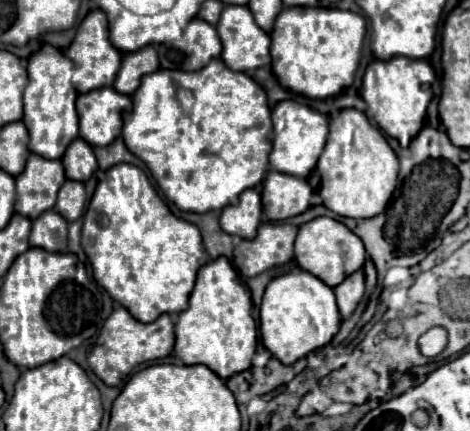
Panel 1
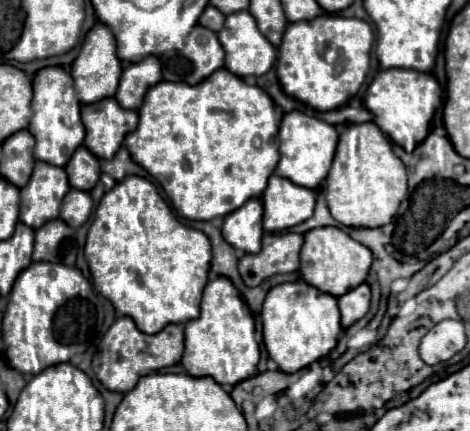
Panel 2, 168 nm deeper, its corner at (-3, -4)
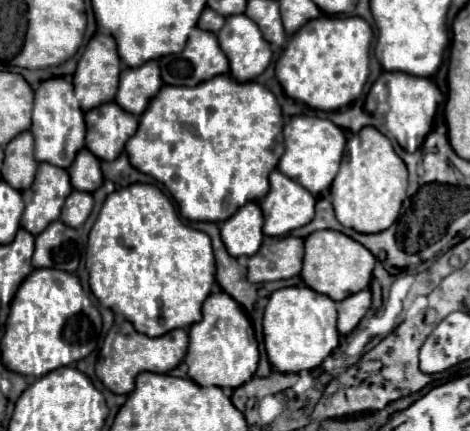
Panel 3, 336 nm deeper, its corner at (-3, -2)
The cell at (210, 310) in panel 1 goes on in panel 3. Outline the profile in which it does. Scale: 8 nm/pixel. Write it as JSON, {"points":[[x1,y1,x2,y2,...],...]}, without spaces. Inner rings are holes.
{"points":[[224,291,220,293,212,293,204,305,202,305,202,321,194,323,190,327,190,347,186,353,184,363,188,365,188,375,194,383,198,383,200,387,228,387,228,389,236,389,240,385,244,385,246,381,250,381,256,373,256,365,258,365,258,345,254,339,254,331,252,325,248,321,248,317,244,315,244,311,240,309,240,305]]}

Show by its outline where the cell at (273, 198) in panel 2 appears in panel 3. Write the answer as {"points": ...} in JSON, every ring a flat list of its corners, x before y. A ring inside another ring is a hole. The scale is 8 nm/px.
{"points":[[278,169,269,175,268,195,260,201,264,235,282,237,306,225,315,216,316,197]]}

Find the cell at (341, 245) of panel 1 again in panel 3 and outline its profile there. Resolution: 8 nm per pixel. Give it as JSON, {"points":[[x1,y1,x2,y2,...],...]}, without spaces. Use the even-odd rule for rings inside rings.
{"points":[[316,231,306,239,306,255,302,267,302,281,320,295,330,297,332,301,342,301,360,289,368,289,372,281,374,255,360,243,352,241,340,231]]}

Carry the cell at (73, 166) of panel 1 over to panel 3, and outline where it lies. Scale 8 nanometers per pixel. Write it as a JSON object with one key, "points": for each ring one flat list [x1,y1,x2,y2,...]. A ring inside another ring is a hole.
{"points":[[82,149,76,155,76,161,68,169,68,173,70,173,72,187,86,193,94,193,104,183,100,161,88,149]]}

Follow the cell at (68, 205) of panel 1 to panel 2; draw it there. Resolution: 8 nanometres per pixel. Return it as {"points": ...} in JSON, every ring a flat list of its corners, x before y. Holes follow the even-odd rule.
{"points":[[70,189,68,195,62,199,62,209,60,209,60,219,68,223,70,227,80,227,86,223,86,219,92,213,92,197,88,191,76,191]]}

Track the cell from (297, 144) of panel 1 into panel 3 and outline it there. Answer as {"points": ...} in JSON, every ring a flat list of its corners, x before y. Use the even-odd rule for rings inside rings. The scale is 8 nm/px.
{"points":[[296,115,292,117,286,127,284,127,284,155,278,163,278,169,292,177,294,181,300,181,300,185,304,185,304,189,308,189,314,197,318,197,320,193,328,191,342,155,344,155,344,147,346,147,346,135,340,127,336,127,332,121,328,119,320,119,320,117,308,117,308,115]]}

